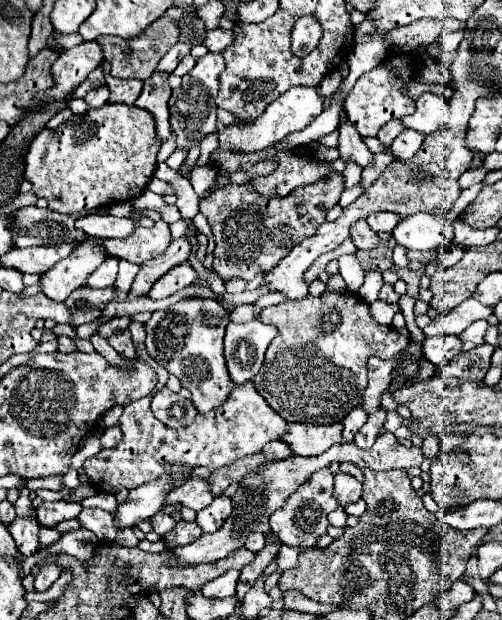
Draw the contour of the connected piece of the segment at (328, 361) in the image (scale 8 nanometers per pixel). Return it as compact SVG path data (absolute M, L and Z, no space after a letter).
M324 292L322 296L306 296L302 300L288 300L276 306L266 306L260 314L264 324L278 328L278 336L266 350L264 368L254 376L254 386L260 396L270 404L274 412L288 422L308 424L334 424L342 422L346 414L360 406L362 392L366 388L366 360L370 356L388 360L402 352L410 338L400 336L392 326L382 326L372 320L368 304L354 292Z

